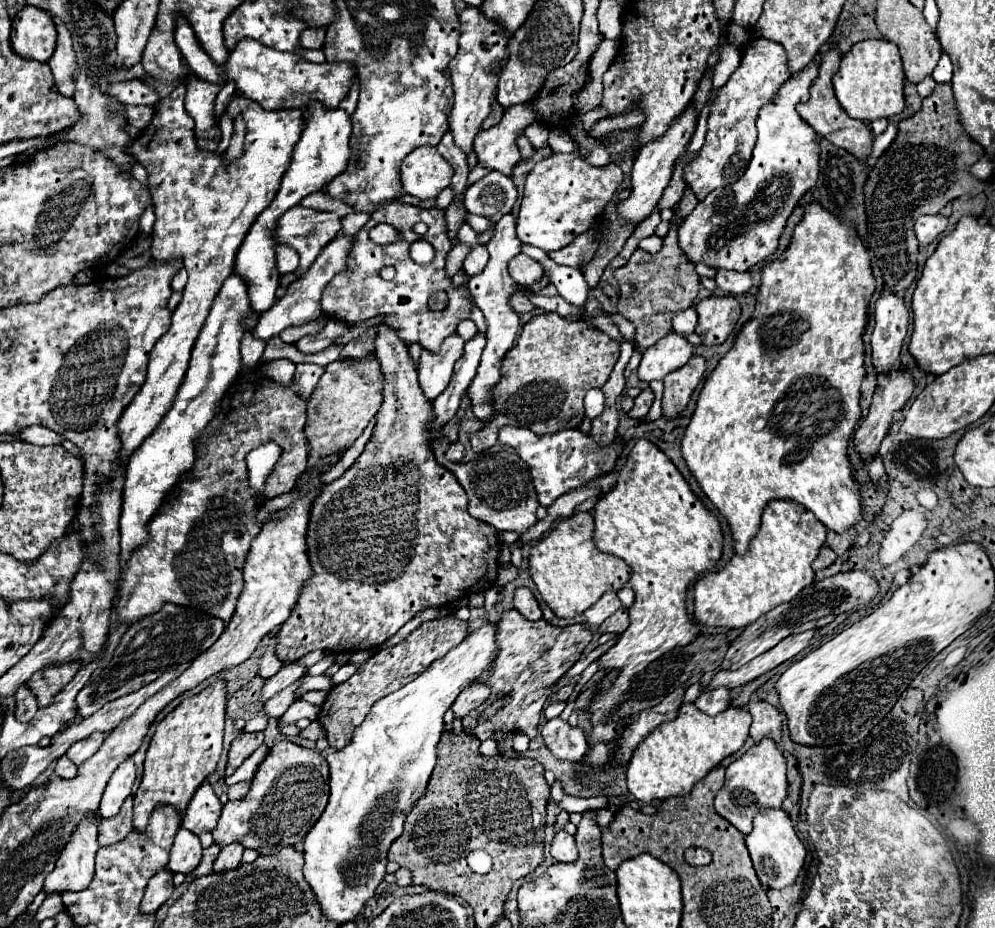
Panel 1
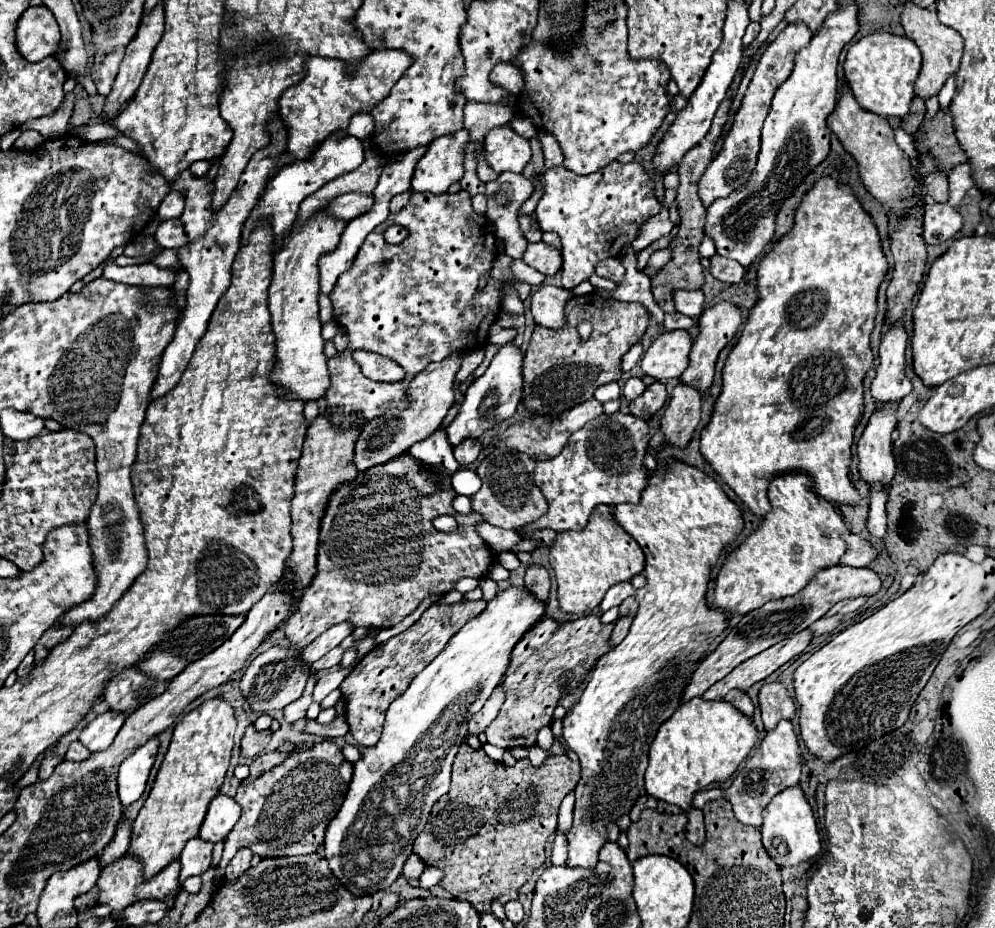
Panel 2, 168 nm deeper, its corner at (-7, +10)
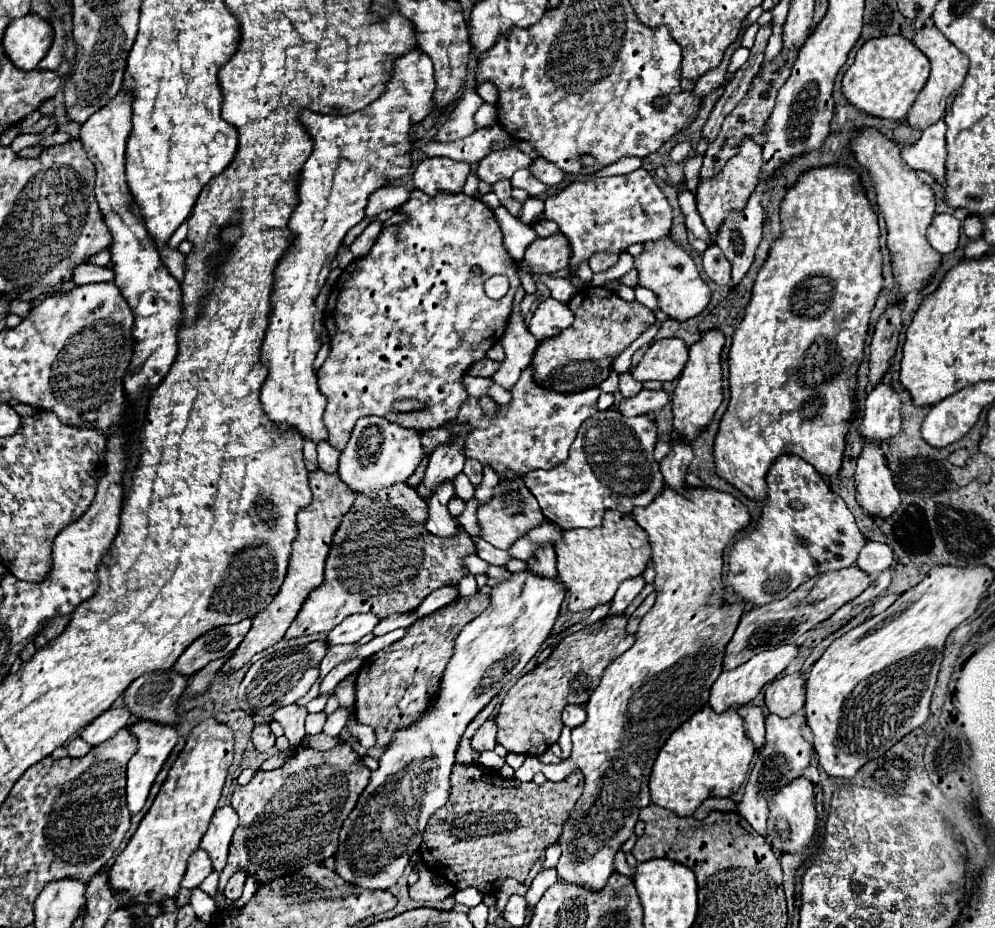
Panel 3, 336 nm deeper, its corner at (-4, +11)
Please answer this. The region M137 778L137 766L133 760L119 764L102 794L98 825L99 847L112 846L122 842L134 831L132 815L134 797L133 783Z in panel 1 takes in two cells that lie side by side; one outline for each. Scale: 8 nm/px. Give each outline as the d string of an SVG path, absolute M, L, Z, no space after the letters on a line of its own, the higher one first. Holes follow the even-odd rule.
M128 759L125 763L119 764L102 794L99 805L100 818L108 819L117 816L128 796L132 796L136 778L137 766L133 760Z
M128 796L117 816L100 820L98 825L99 847L118 844L118 842L122 842L131 831L134 831L132 822L133 802L134 797Z

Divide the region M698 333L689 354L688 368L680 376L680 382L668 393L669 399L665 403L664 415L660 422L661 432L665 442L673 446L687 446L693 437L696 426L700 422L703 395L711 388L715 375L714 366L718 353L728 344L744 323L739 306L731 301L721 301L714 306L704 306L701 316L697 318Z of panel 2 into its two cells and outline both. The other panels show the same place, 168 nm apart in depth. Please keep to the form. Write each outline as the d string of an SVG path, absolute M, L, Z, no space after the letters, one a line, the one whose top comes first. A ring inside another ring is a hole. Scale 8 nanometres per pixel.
M721 301L714 304L714 306L704 306L703 312L701 316L697 318L697 321L697 337L695 337L689 354L688 368L681 374L680 381L684 382L685 385L693 385L693 387L703 396L713 384L715 375L714 366L716 366L718 353L720 353L724 346L733 339L735 336L734 334L742 328L744 319L737 304L734 304L734 302L731 301Z
M678 382L665 403L660 422L665 442L673 446L687 446L700 422L702 395L693 387Z

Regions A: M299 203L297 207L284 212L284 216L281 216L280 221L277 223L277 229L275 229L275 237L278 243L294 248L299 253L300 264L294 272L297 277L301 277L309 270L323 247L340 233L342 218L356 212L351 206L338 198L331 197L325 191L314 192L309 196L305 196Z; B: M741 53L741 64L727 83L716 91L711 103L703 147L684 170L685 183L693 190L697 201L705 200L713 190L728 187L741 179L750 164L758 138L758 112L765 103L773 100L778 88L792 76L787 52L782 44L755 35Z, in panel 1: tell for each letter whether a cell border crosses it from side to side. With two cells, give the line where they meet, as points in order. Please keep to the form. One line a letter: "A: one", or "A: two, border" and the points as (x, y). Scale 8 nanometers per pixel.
A: two, border (299, 205), (322, 211), (334, 211), (341, 218)
B: one

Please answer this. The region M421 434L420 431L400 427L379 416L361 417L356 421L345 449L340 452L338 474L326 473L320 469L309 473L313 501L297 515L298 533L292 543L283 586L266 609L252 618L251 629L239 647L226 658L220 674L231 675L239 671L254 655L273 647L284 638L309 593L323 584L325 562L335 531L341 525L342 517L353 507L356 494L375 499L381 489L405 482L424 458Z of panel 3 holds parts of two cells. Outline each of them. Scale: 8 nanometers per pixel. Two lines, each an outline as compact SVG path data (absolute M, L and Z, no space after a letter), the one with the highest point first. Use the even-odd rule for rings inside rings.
M379 416L361 417L353 427L351 437L338 461L340 481L353 494L375 499L381 489L405 482L424 458L422 432L390 423Z
M320 469L309 473L309 482L313 501L310 501L309 506L301 509L297 515L298 533L292 543L291 558L289 558L283 586L273 601L266 606L266 609L252 618L252 627L246 633L245 639L221 666L220 674L222 675L231 675L235 671L239 671L251 661L254 655L279 643L299 614L309 593L323 584L325 562L329 556L331 544L333 544L335 531L337 531L338 525L341 525L342 517L353 507L356 494L353 494L343 484L343 481L340 481L338 474L326 473Z

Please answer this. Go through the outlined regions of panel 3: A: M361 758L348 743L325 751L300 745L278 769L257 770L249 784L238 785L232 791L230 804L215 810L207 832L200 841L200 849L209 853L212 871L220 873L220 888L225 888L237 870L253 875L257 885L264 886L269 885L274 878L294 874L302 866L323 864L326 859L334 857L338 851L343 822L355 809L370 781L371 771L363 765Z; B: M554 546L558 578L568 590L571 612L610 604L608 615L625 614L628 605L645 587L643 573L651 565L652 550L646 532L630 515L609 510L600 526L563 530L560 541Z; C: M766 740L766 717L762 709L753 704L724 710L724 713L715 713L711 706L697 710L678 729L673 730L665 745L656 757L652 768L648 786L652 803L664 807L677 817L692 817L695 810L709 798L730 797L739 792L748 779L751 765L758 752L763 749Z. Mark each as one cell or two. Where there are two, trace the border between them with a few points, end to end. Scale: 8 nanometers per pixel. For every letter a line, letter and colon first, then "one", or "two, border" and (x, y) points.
A: two, border (230, 804), (229, 806), (237, 815), (237, 826), (232, 832), (227, 860), (220, 874)
B: two, border (642, 574), (627, 578), (616, 589), (610, 603)
C: two, border (737, 710), (743, 720), (744, 733), (757, 752)

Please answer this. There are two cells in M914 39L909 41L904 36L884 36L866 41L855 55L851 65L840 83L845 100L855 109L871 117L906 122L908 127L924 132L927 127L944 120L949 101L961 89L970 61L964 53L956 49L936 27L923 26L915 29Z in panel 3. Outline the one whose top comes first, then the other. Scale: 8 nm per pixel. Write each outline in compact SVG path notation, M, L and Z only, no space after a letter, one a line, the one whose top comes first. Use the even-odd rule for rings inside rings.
M923 26L921 29L917 28L914 34L912 43L929 59L931 72L925 87L923 87L919 93L912 107L909 108L905 122L908 127L924 132L924 130L927 130L927 127L937 123L939 120L944 120L946 117L949 101L951 101L954 94L958 93L964 80L966 80L970 61L964 53L956 49L954 45L945 38L943 33L938 31L934 26L932 28L926 26Z
M894 35L866 41L854 59L840 83L845 100L871 117L904 122L929 79L931 65L926 55L911 40Z

